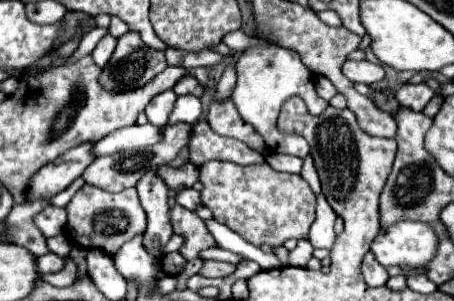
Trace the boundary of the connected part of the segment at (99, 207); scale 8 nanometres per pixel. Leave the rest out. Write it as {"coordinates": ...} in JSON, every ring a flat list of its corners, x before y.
{"coordinates":[[84,184,76,192,76,196,70,200,66,210,68,210,66,230,76,246,102,248,108,254,116,254,116,250,120,250,120,246,124,242,128,242,130,238,134,238,136,234,146,230,144,208,140,208,138,192,134,188,122,190,118,194,110,194,110,192,104,192,96,186]]}

